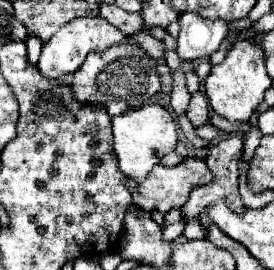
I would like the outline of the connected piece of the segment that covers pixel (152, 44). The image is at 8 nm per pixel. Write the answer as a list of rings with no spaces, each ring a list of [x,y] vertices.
[[[148,32],[134,34],[134,42],[136,42],[138,46],[142,46],[152,58],[160,58],[160,60],[166,64],[166,46],[164,46],[164,42],[156,40],[156,38],[150,36]]]

